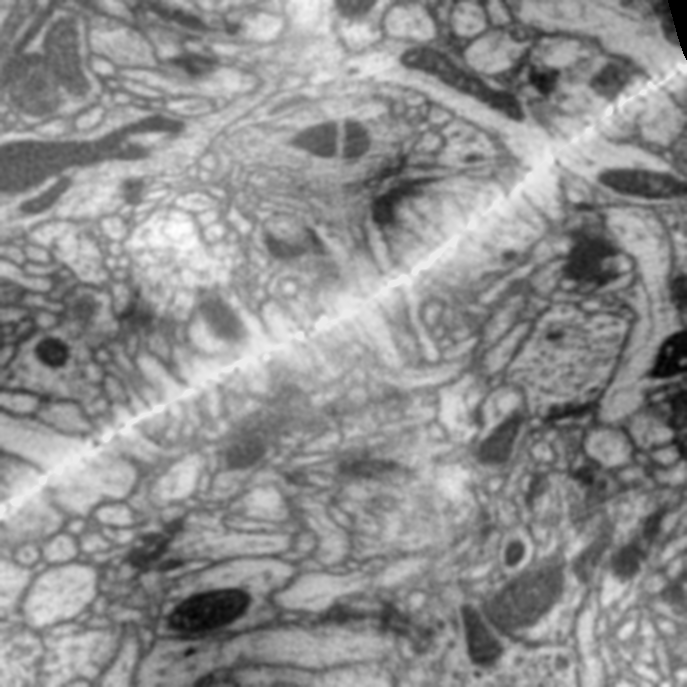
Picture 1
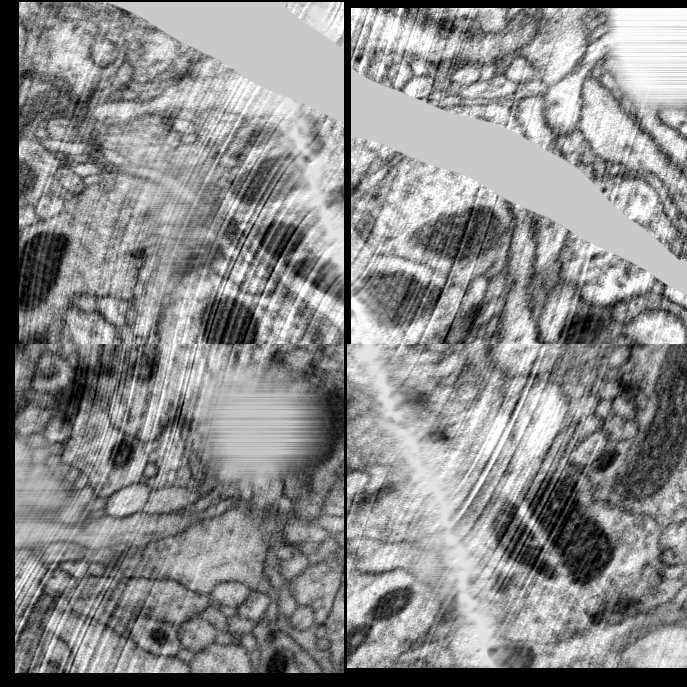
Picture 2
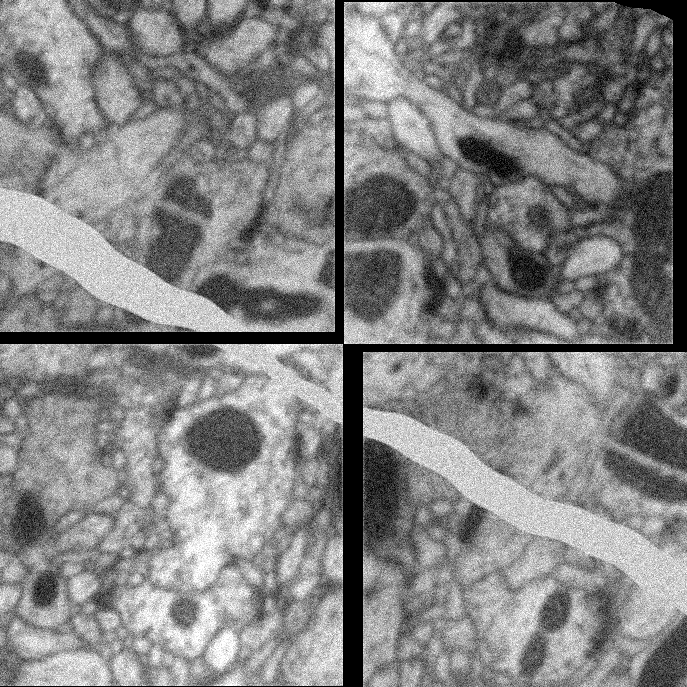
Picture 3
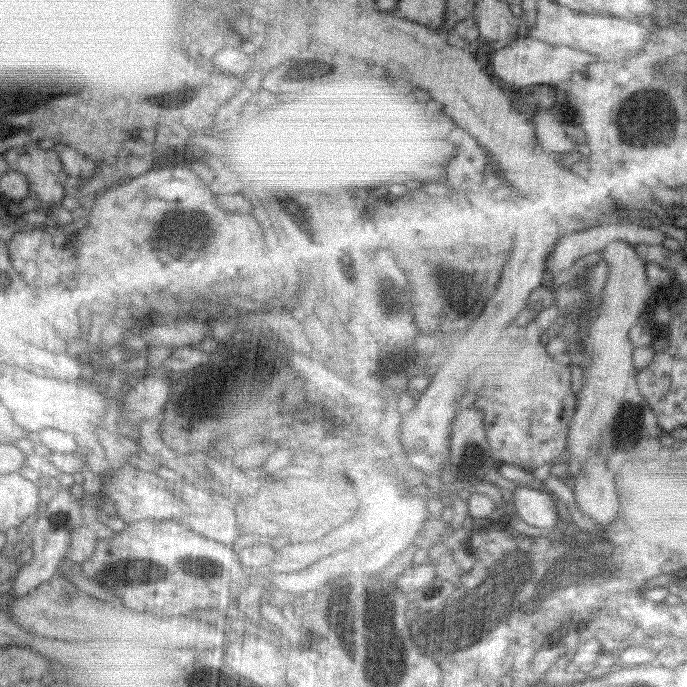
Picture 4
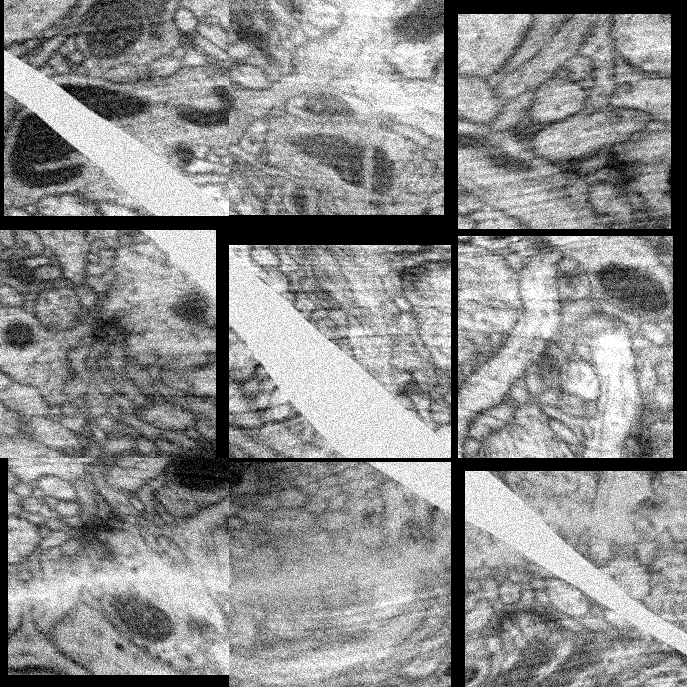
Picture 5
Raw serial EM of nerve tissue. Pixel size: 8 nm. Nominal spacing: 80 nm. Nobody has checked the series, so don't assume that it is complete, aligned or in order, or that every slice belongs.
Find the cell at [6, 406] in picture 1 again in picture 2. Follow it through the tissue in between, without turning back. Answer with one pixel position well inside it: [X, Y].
[123, 503]

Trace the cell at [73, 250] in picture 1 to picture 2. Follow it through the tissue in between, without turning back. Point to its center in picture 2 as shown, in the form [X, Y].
[79, 336]

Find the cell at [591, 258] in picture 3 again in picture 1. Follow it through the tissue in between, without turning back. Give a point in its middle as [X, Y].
[613, 447]

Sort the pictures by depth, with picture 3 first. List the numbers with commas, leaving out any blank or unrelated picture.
3, 2, 4, 5, 1

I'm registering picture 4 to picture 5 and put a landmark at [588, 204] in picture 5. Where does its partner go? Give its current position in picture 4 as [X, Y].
[543, 142]

